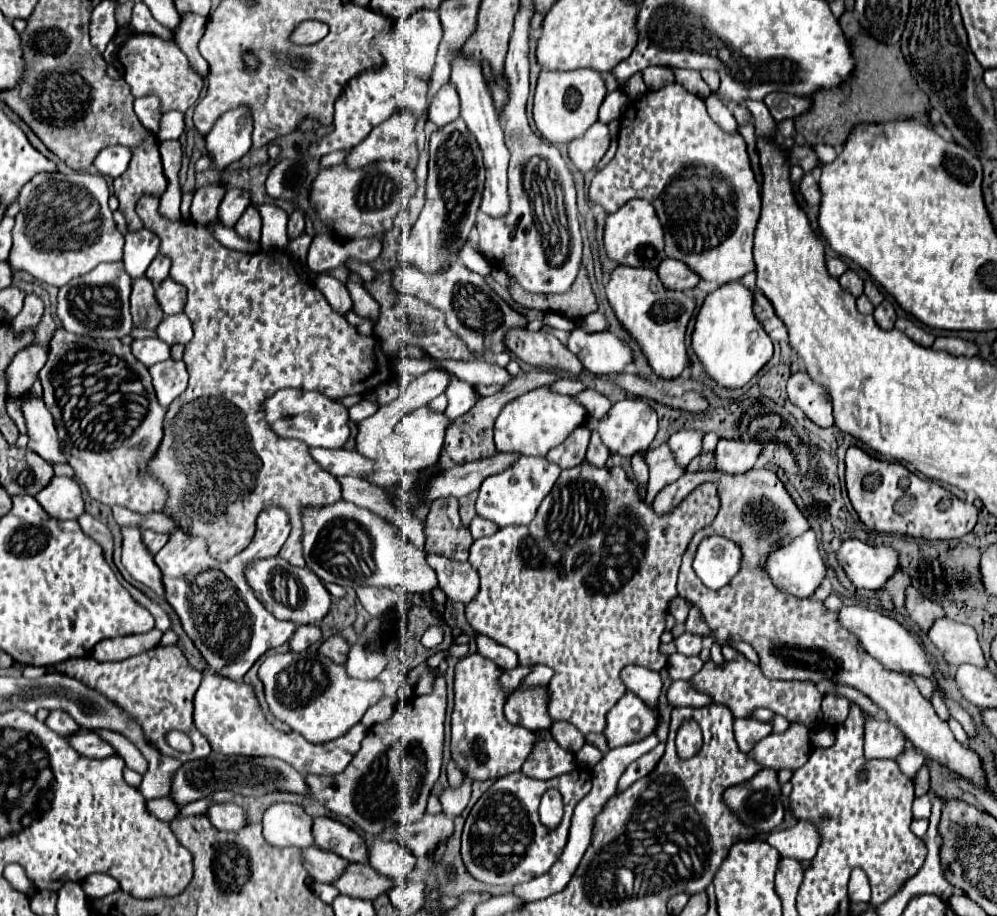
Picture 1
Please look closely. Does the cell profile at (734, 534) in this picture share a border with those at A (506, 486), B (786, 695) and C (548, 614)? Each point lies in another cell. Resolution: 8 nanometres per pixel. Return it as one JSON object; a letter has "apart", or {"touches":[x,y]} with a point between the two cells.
{"A":"apart","B":{"touches":[790,679]},"C":{"touches":[697,531]}}

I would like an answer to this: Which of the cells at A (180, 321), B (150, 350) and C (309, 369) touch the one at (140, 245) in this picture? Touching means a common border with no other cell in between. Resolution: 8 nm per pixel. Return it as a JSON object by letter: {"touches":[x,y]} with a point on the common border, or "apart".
{"A":"apart","B":"apart","C":{"touches":[156,235]}}

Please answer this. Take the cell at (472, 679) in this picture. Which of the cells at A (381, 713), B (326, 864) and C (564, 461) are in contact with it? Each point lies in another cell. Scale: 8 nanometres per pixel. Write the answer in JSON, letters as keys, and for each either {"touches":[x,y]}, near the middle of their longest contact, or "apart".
{"A":"apart","B":"apart","C":"apart"}

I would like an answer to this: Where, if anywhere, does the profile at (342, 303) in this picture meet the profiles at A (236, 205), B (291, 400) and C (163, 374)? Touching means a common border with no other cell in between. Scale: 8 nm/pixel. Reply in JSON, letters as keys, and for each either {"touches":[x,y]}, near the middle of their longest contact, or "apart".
{"A":"apart","B":"apart","C":"apart"}

